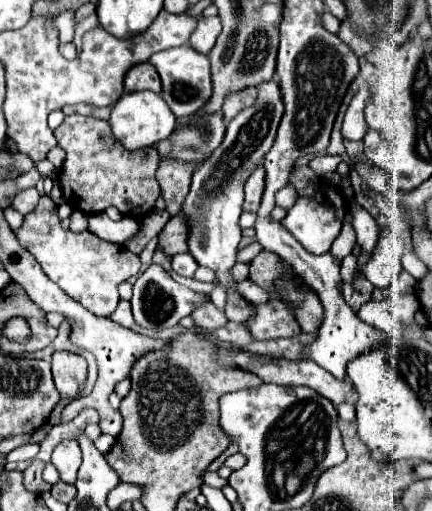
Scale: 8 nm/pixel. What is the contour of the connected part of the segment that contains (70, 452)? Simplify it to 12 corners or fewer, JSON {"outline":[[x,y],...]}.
{"outline":[[61,441],[53,455],[59,479],[75,483],[81,465],[77,443]]}

